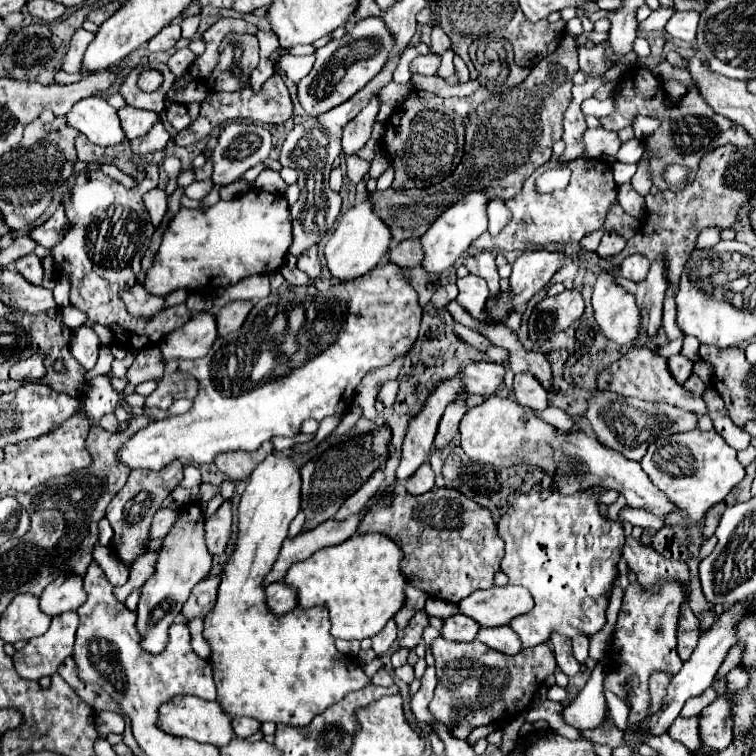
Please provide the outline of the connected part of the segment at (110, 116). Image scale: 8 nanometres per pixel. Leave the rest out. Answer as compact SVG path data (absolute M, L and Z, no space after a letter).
M91 96L77 102L77 106L73 106L67 114L67 124L99 146L117 146L125 142L117 110L101 96Z

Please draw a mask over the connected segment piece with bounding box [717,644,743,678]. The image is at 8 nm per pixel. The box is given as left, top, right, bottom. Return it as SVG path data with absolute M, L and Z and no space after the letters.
M735 644L735 646L729 650L729 654L727 654L725 662L721 664L717 678L719 678L719 676L723 676L723 674L727 674L729 670L737 668L737 666L739 666L739 662L741 662L741 654L743 654L743 646L741 646L741 644Z

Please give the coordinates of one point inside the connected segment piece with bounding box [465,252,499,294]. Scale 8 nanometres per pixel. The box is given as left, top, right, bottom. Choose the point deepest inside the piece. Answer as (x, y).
(482, 264)

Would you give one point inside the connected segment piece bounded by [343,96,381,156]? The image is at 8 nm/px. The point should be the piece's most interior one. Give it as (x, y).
(357, 132)

